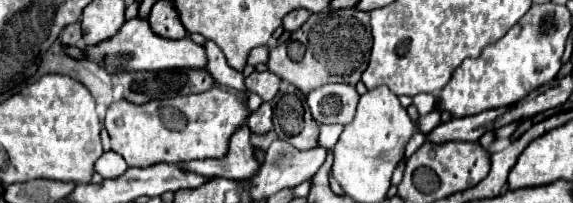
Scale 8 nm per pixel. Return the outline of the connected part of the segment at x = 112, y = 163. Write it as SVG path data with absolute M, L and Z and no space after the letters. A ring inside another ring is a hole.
M104 152L96 162L96 172L102 174L102 178L120 178L128 170L128 164L124 158L116 152Z

